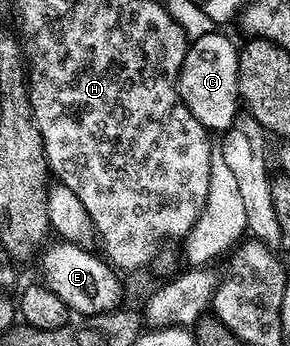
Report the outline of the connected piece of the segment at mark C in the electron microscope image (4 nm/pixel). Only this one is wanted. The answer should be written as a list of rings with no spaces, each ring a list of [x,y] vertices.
[[[205,32],[198,40],[194,39],[190,43],[183,58],[179,81],[181,98],[191,110],[191,114],[195,114],[195,118],[199,118],[199,122],[203,122],[203,126],[213,134],[228,132],[239,115],[238,51],[238,45],[233,45],[223,33]]]

